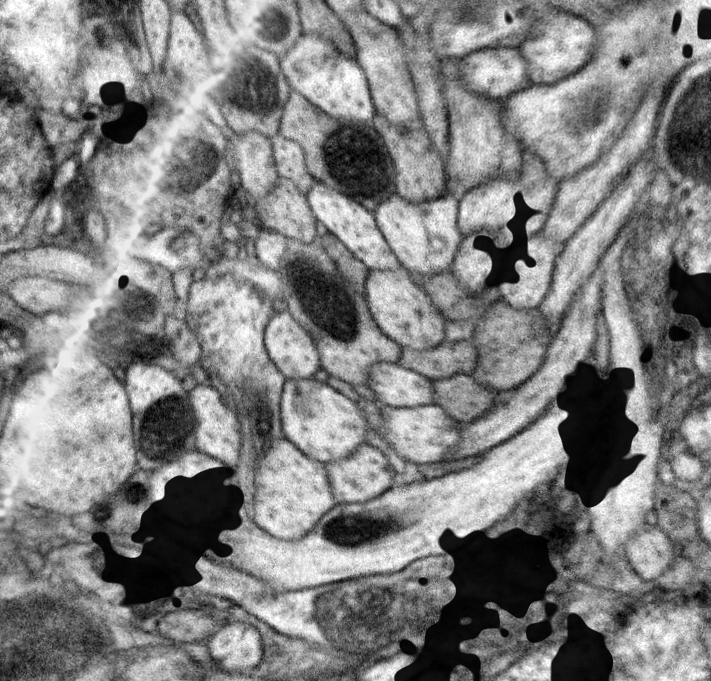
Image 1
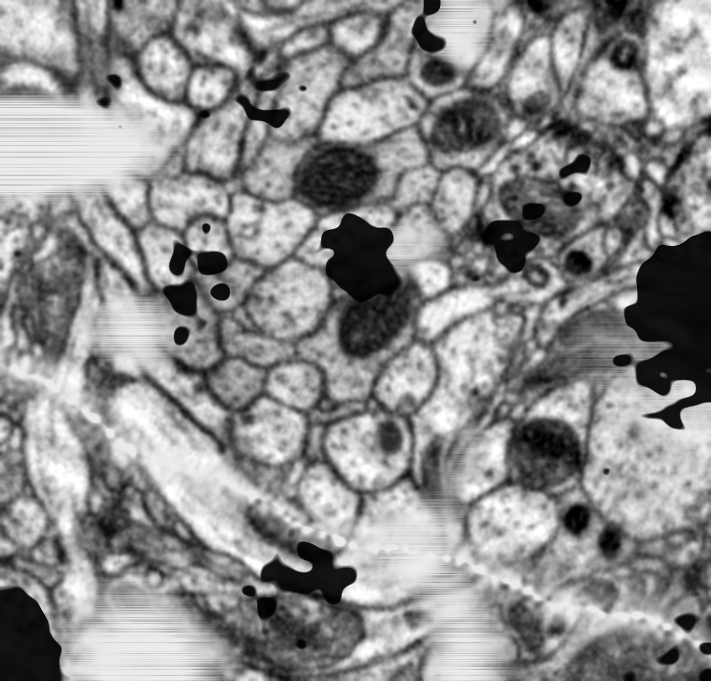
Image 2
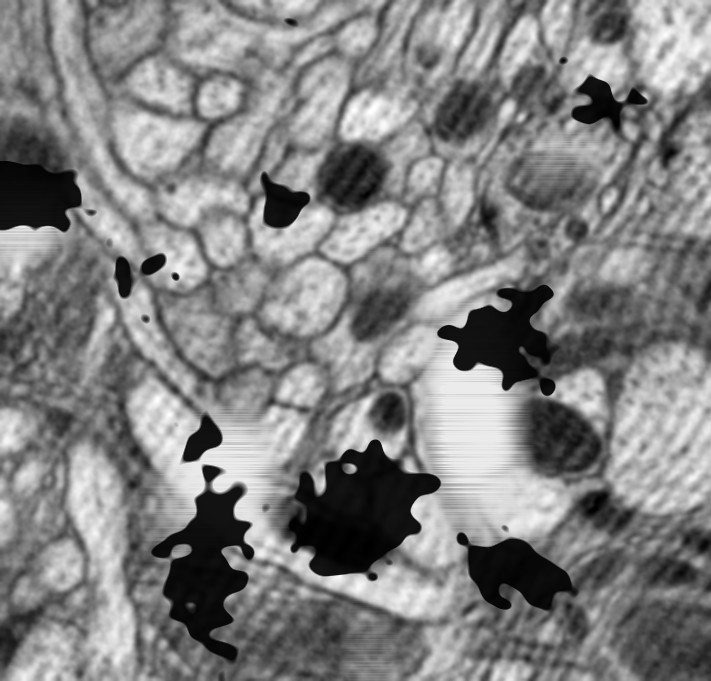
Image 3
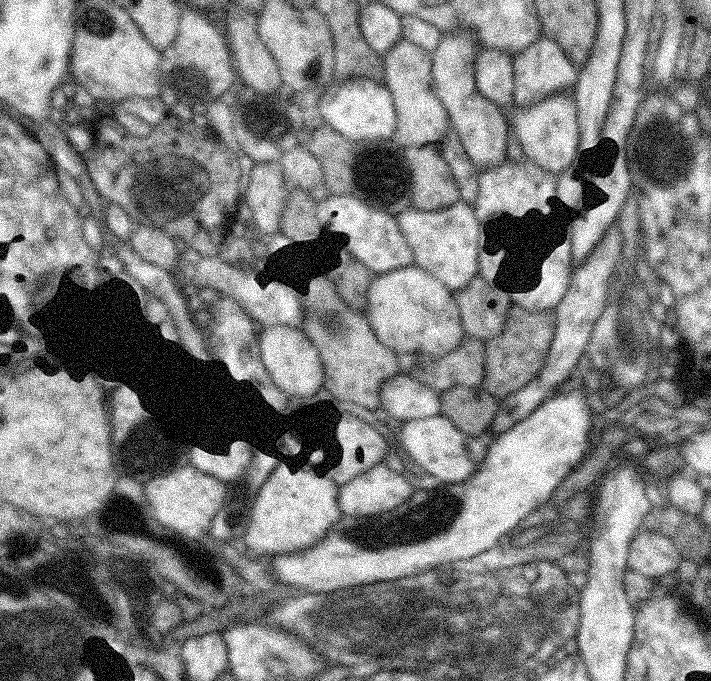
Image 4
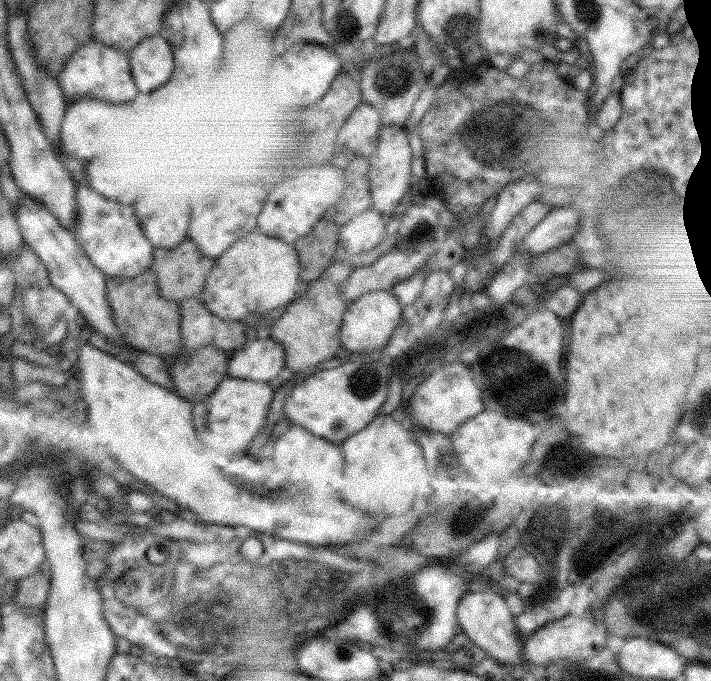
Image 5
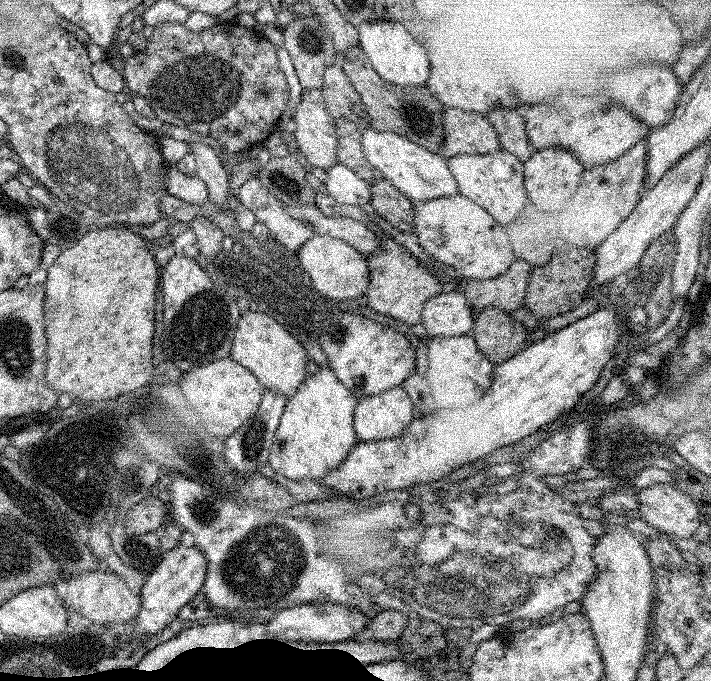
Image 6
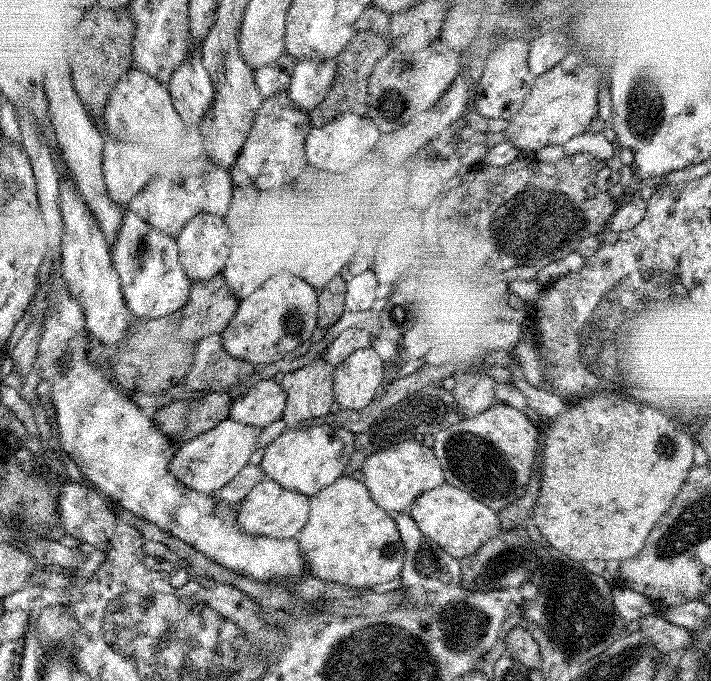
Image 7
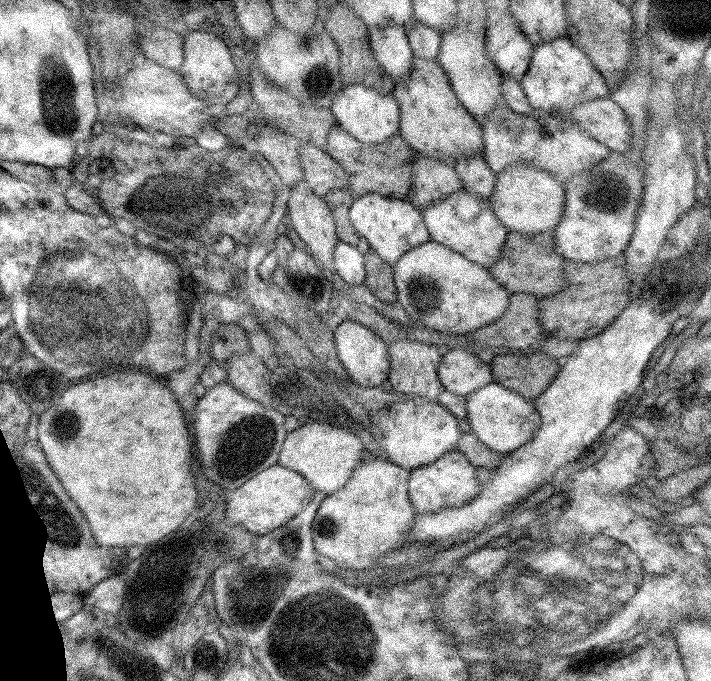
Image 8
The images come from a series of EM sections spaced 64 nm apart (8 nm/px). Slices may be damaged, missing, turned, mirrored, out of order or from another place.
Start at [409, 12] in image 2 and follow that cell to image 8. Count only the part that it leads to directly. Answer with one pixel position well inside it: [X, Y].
[357, 66]

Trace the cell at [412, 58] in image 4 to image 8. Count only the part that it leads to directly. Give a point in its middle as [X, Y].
[430, 121]

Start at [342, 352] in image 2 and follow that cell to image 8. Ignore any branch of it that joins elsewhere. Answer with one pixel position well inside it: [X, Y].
[412, 370]

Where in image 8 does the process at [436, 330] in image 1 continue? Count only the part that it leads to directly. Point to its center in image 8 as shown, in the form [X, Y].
[434, 287]

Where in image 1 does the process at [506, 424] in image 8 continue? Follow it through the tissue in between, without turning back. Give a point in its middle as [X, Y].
[422, 435]

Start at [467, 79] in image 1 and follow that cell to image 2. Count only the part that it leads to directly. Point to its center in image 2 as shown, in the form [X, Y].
[206, 87]

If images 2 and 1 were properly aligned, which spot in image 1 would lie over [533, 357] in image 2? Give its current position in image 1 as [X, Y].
[179, 328]

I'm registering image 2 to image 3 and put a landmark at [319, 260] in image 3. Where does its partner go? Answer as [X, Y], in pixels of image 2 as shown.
[298, 262]

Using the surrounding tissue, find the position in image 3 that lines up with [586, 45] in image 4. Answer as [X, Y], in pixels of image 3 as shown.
[97, 63]

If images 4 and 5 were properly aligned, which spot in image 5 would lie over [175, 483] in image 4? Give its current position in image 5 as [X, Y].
[506, 427]

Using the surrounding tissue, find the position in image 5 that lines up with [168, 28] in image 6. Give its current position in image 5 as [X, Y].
[543, 69]

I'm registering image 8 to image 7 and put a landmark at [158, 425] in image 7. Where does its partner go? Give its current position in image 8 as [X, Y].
[552, 377]

